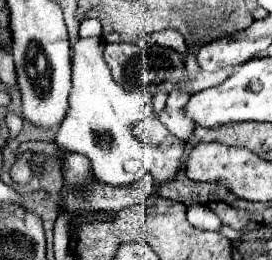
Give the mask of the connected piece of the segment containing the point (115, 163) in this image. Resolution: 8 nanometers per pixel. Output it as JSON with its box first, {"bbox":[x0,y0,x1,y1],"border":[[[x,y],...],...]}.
{"bbox":[55,38,153,186],"border":[[[81,38],[73,42],[73,88],[69,94],[69,114],[57,130],[55,142],[61,150],[83,152],[91,160],[91,174],[107,186],[131,186],[151,172],[153,148],[137,140],[135,124],[153,116],[153,96],[147,92],[123,90],[109,72],[103,58],[101,38]]]}

